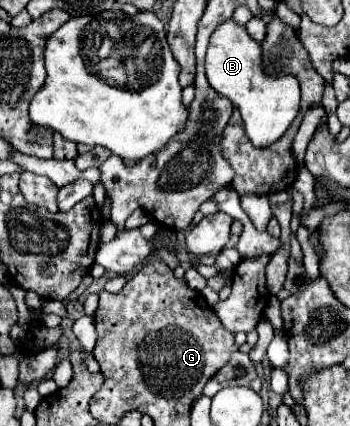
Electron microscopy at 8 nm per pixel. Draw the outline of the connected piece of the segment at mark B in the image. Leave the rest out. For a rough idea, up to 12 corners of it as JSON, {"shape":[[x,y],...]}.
{"shape":[[233,19],[211,35],[209,85],[241,113],[255,147],[301,111],[299,81],[267,75]]}

